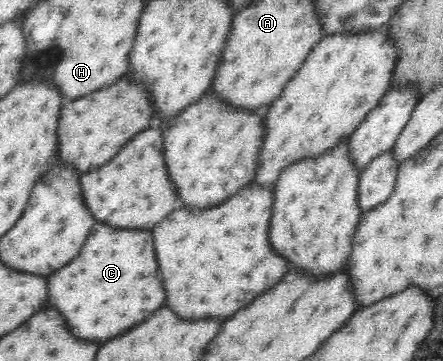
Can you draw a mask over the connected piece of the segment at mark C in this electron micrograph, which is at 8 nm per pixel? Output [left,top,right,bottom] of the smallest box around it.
[47,223,165,345]

